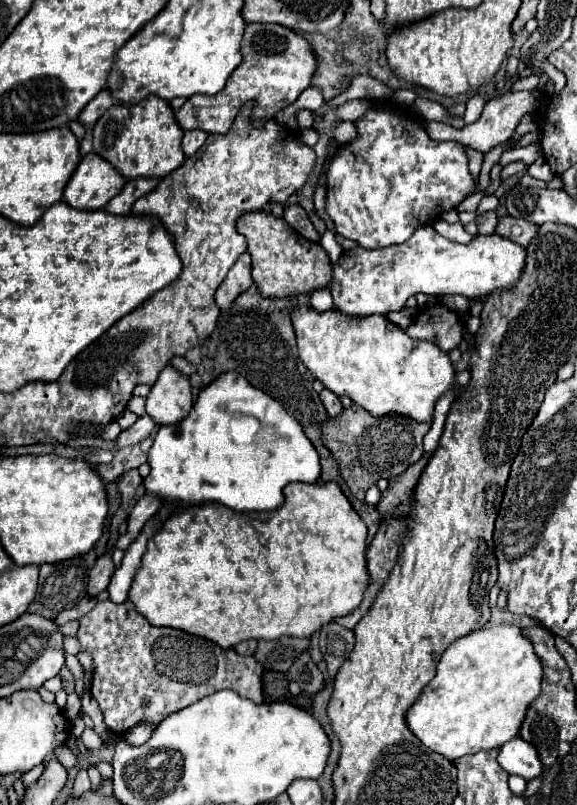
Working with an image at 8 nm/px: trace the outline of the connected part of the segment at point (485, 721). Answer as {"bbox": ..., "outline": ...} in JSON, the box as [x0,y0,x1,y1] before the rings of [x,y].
{"bbox":[406,624,542,762],"outline":[[[510,624],[484,626],[464,638],[458,638],[446,648],[440,658],[436,676],[430,680],[430,684],[426,684],[420,698],[408,708],[406,722],[412,734],[426,748],[430,748],[432,752],[440,752],[454,762],[466,754],[500,748],[504,742],[516,738],[528,704],[540,694],[540,682],[542,664],[534,654],[530,640],[522,636],[522,628]]]}

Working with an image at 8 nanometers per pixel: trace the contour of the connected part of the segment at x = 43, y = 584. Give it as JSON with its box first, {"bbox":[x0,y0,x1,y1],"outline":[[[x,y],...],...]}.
{"bbox":[28,550,96,618],"outline":[[[90,550],[82,556],[70,558],[66,562],[58,564],[42,564],[40,566],[40,580],[38,580],[38,592],[36,598],[32,600],[28,612],[46,616],[46,618],[56,618],[62,610],[74,608],[80,598],[86,596],[86,584],[88,584],[88,574],[96,562],[96,550]]]}

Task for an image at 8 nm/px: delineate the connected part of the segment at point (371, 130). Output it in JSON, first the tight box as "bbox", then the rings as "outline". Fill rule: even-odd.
{"bbox":[326,100,472,248],"outline":[[[380,100],[378,104],[372,104],[368,110],[366,110],[366,116],[354,120],[354,126],[356,126],[356,132],[358,136],[338,148],[338,152],[332,156],[330,160],[330,166],[328,166],[328,172],[326,172],[326,182],[328,182],[328,194],[326,194],[326,212],[330,216],[330,220],[334,222],[334,228],[338,234],[342,234],[344,238],[348,240],[354,240],[356,244],[360,244],[362,248],[386,248],[386,246],[394,246],[394,244],[402,244],[406,242],[412,232],[422,226],[422,224],[430,224],[438,220],[438,216],[444,212],[444,210],[450,210],[450,208],[456,208],[464,198],[466,194],[470,192],[472,188],[472,176],[468,172],[468,154],[466,154],[466,148],[460,144],[460,142],[438,142],[438,140],[432,140],[426,132],[426,126],[424,126],[424,120],[412,110],[412,106],[400,106],[396,104],[394,100]]]}

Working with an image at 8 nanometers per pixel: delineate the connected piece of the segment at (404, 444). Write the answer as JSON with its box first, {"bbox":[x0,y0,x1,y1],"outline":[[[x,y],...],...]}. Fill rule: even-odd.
{"bbox":[322,404,432,500],"outline":[[[352,404],[322,426],[322,442],[330,450],[332,458],[338,462],[340,474],[350,492],[358,500],[364,500],[364,492],[380,478],[392,480],[394,476],[402,474],[410,464],[420,460],[422,438],[430,430],[430,424],[432,422],[416,422],[408,416],[398,414],[376,418],[364,408]]]}

